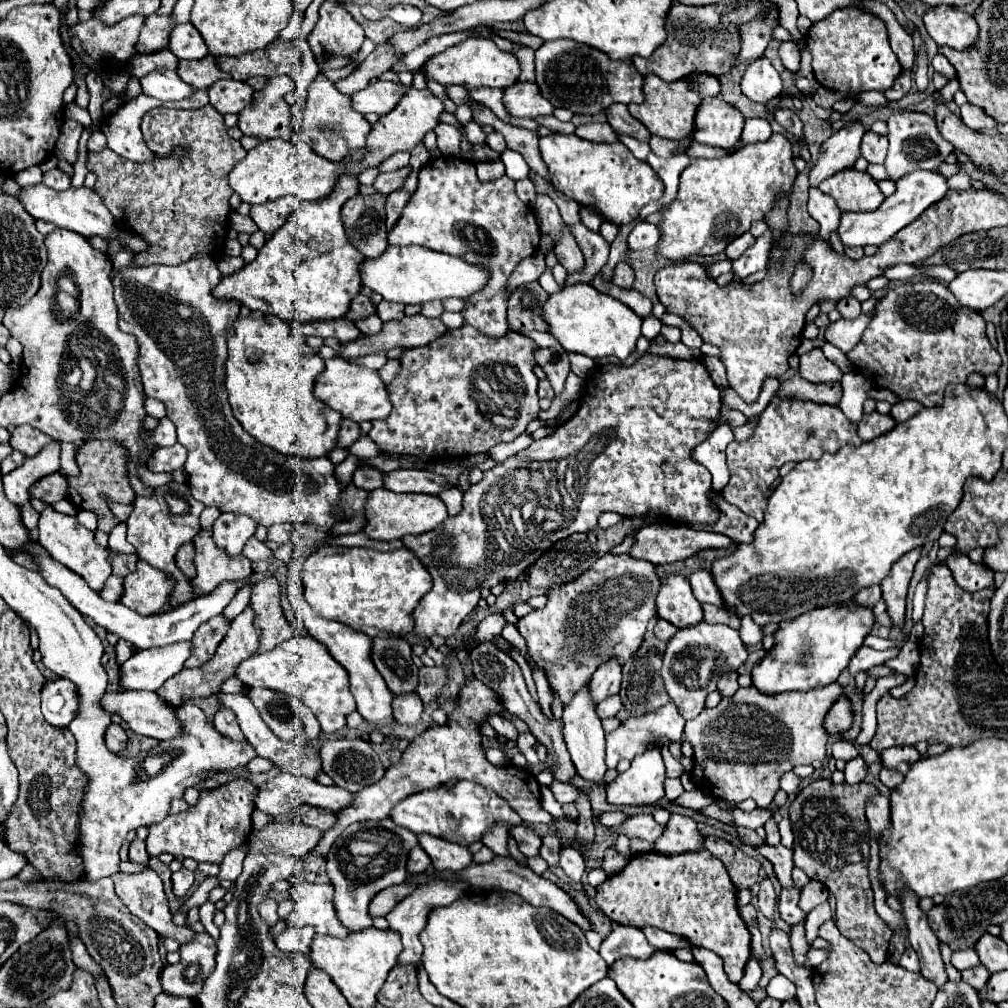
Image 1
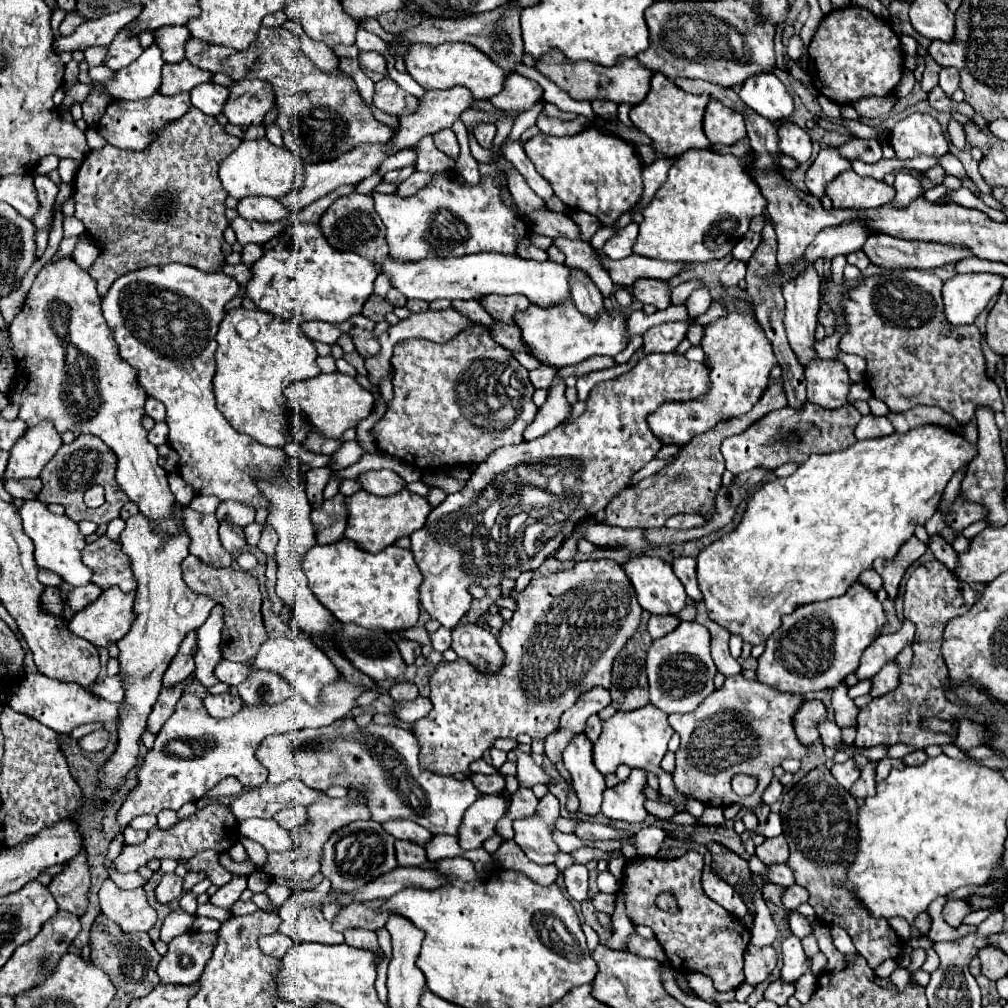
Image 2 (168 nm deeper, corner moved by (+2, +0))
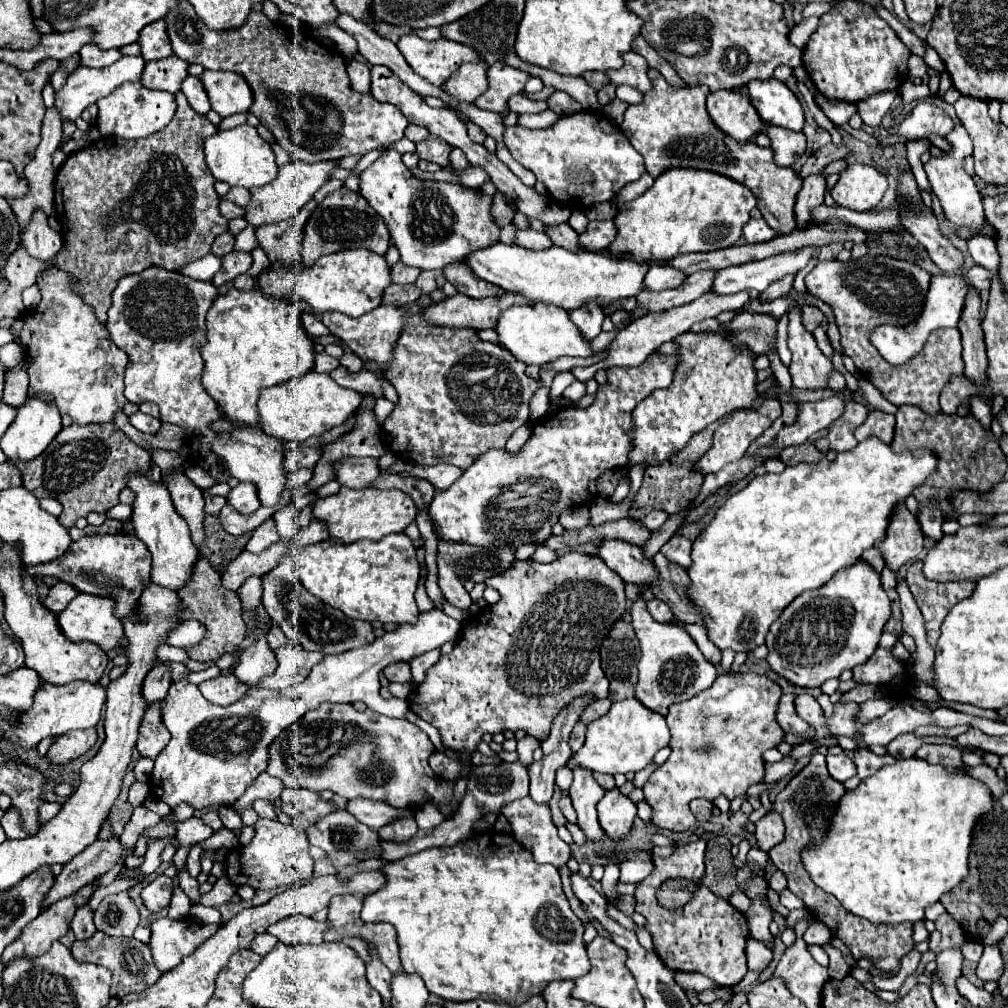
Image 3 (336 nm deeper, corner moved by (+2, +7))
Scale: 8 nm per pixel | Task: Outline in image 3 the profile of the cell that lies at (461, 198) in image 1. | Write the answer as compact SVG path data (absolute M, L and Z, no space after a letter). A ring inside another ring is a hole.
M386 150L374 164L370 164L360 174L360 194L382 216L384 224L390 230L392 242L400 252L400 262L406 266L414 266L420 270L442 270L448 264L460 262L464 256L468 256L468 252L496 244L500 236L500 226L496 224L490 212L494 204L494 196L488 196L482 190L458 186L452 182L412 178L410 172L402 166L400 154L396 154L394 150Z

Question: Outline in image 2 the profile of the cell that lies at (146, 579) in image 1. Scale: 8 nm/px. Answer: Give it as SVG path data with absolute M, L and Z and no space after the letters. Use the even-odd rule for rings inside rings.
M110 587L110 589L102 591L102 595L98 599L94 599L88 607L74 613L74 617L68 623L68 631L76 637L90 641L96 647L108 647L110 643L118 643L132 625L132 619L134 619L132 605L134 605L134 591L124 595L118 587Z

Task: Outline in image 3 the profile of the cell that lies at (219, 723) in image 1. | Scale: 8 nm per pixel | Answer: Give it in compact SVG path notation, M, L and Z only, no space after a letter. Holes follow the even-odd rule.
M234 674L216 676L212 680L198 684L198 688L206 700L210 700L212 704L218 704L218 706L230 706L230 704L238 702L248 692L248 686L240 684L234 678Z

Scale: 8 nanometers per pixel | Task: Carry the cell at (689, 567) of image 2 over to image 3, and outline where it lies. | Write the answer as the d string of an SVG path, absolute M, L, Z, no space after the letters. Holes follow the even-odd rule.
M672 536L664 546L662 546L662 550L660 550L670 562L674 562L674 564L678 564L678 566L682 566L682 568L686 568L688 570L688 566L690 566L690 552L692 552L692 542L690 540L686 540L684 536Z

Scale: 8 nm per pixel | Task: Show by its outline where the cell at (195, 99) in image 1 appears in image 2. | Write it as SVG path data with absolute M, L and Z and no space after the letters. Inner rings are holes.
M180 93L180 95L172 95L172 97L152 95L148 99L137 101L113 101L106 107L106 113L98 121L98 133L110 145L114 145L118 149L142 151L158 137L158 131L162 131L168 123L180 119L188 111L188 107L190 107L190 95L188 93Z

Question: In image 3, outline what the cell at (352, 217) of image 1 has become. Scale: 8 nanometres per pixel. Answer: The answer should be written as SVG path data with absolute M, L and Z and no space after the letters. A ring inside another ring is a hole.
M340 188L332 194L328 194L312 212L306 228L304 228L304 240L302 240L302 262L312 264L322 254L340 252L348 248L366 248L380 256L384 256L390 248L390 232L382 218L370 208L370 204L358 194L350 192L348 188Z

